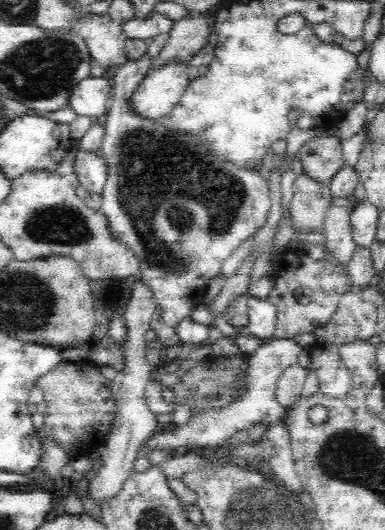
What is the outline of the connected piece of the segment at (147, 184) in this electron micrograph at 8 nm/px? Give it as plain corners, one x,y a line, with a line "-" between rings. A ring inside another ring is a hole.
146,52
144,56
138,58
126,59
117,71
114,77
114,104
108,111
107,122
104,124
105,135
101,144
101,150
97,153
106,162
108,178
103,188
102,195
102,208
101,212
106,217
107,229
113,240
117,244
121,244
123,248
128,248
128,251
136,257
138,261
139,269
137,272
137,279
141,282
142,286
145,286
152,293
153,301
156,303
154,314
151,316
150,328
154,329
160,342
163,346
173,346
180,344
175,335
175,330
178,324
184,319
189,318
190,309
194,302
200,300
200,296
204,295
206,288
214,276
222,274
222,268
224,268
224,262
246,242
246,240
252,240
266,224
266,216
270,212
270,206
272,206
272,192
270,192
270,186
266,179
262,178
260,174
256,174
249,169
237,168
217,160
217,158
204,158
204,154
200,154
200,150
192,150
192,146
188,146
188,138
184,138
182,134
170,134
163,126
160,126
160,122
142,121
138,117
132,117
130,111
128,111
128,97
132,94
132,91
140,84
140,81
148,74
151,69
152,56

